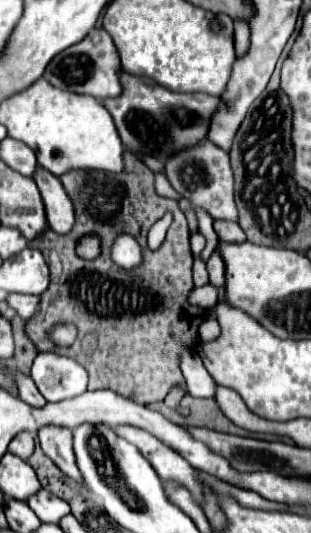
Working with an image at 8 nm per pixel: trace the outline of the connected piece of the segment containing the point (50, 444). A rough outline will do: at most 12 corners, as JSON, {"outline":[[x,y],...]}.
{"outline":[[43,427],[40,446],[71,479],[83,485],[73,455],[73,435],[63,427]]}

